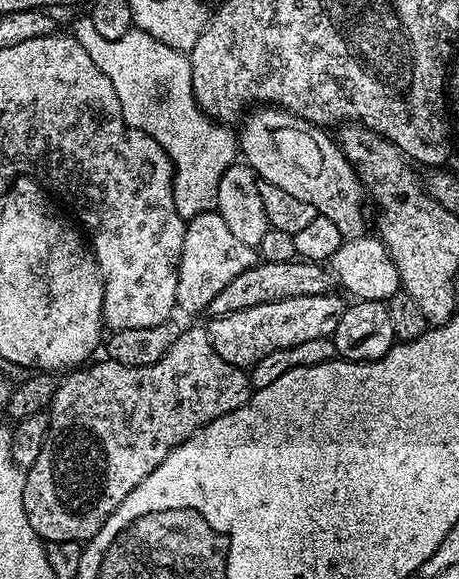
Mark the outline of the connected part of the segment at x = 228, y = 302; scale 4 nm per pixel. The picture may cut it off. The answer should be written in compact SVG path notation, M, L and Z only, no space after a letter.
M294 260L287 264L271 264L258 261L256 266L247 268L247 272L235 276L215 300L211 300L208 313L212 317L227 316L243 308L255 308L259 304L275 304L279 300L291 300L295 296L319 296L328 294L334 289L335 279L328 269L319 262Z

